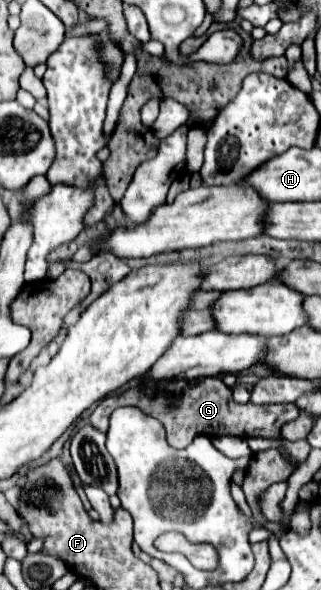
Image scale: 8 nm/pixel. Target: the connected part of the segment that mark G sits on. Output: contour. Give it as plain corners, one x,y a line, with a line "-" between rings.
204,377
198,381
170,381
170,383
148,383
146,387
134,387
124,391
122,395
108,395
88,417
90,425
98,431
106,433
108,417
116,407
134,405
144,413
156,417
168,435
168,443
176,449
184,449
196,435
212,433
220,435
236,435
236,437
266,437
278,439
280,427
300,415
300,409
294,403
278,403
278,405
240,405
232,399
230,387
220,377

